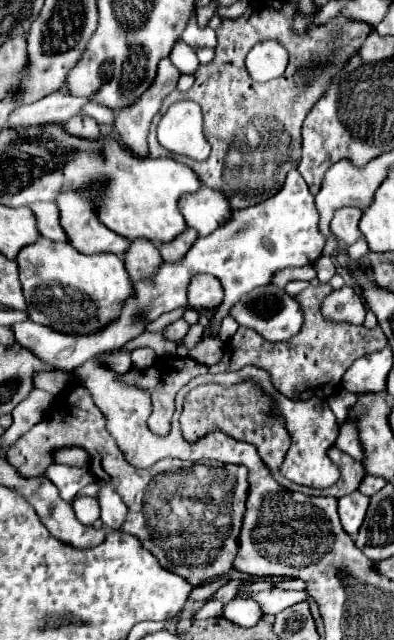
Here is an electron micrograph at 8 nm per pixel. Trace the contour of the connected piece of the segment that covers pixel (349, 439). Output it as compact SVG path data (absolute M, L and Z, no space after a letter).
M344 422L340 426L340 436L336 440L336 446L342 448L346 454L350 454L354 460L362 460L364 458L362 444L360 444L360 438L358 438L358 430L350 422Z

